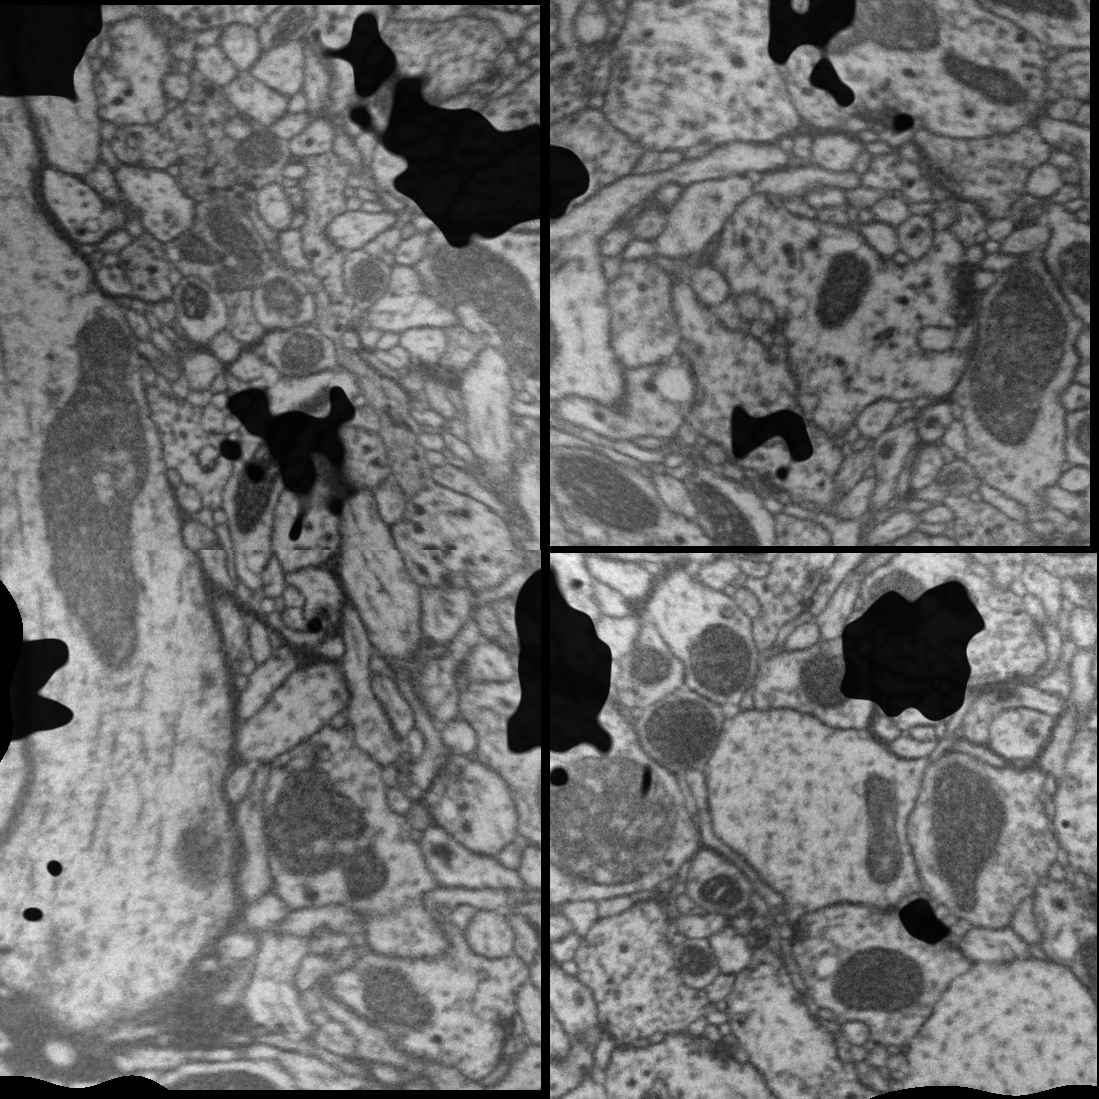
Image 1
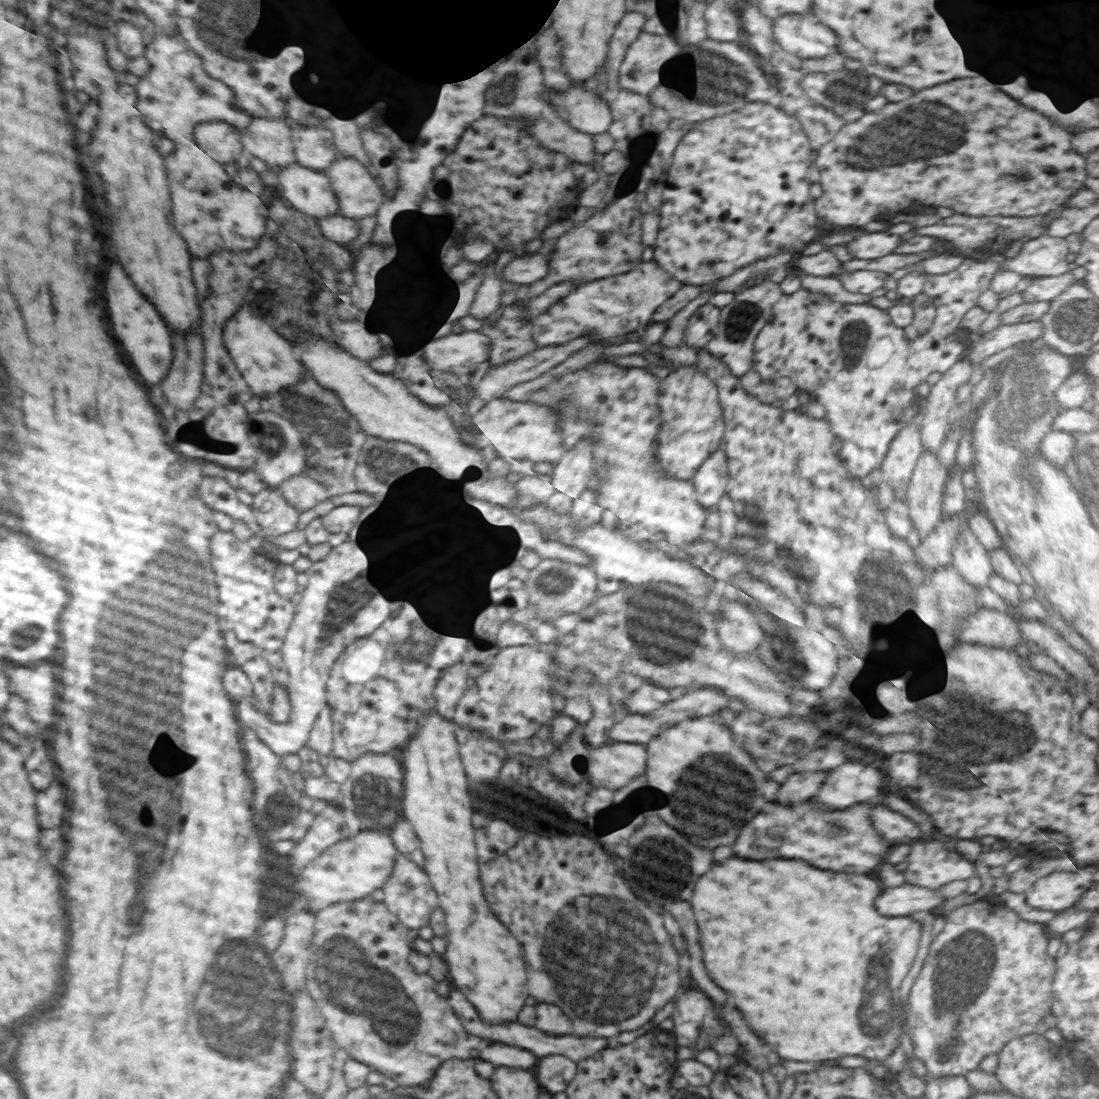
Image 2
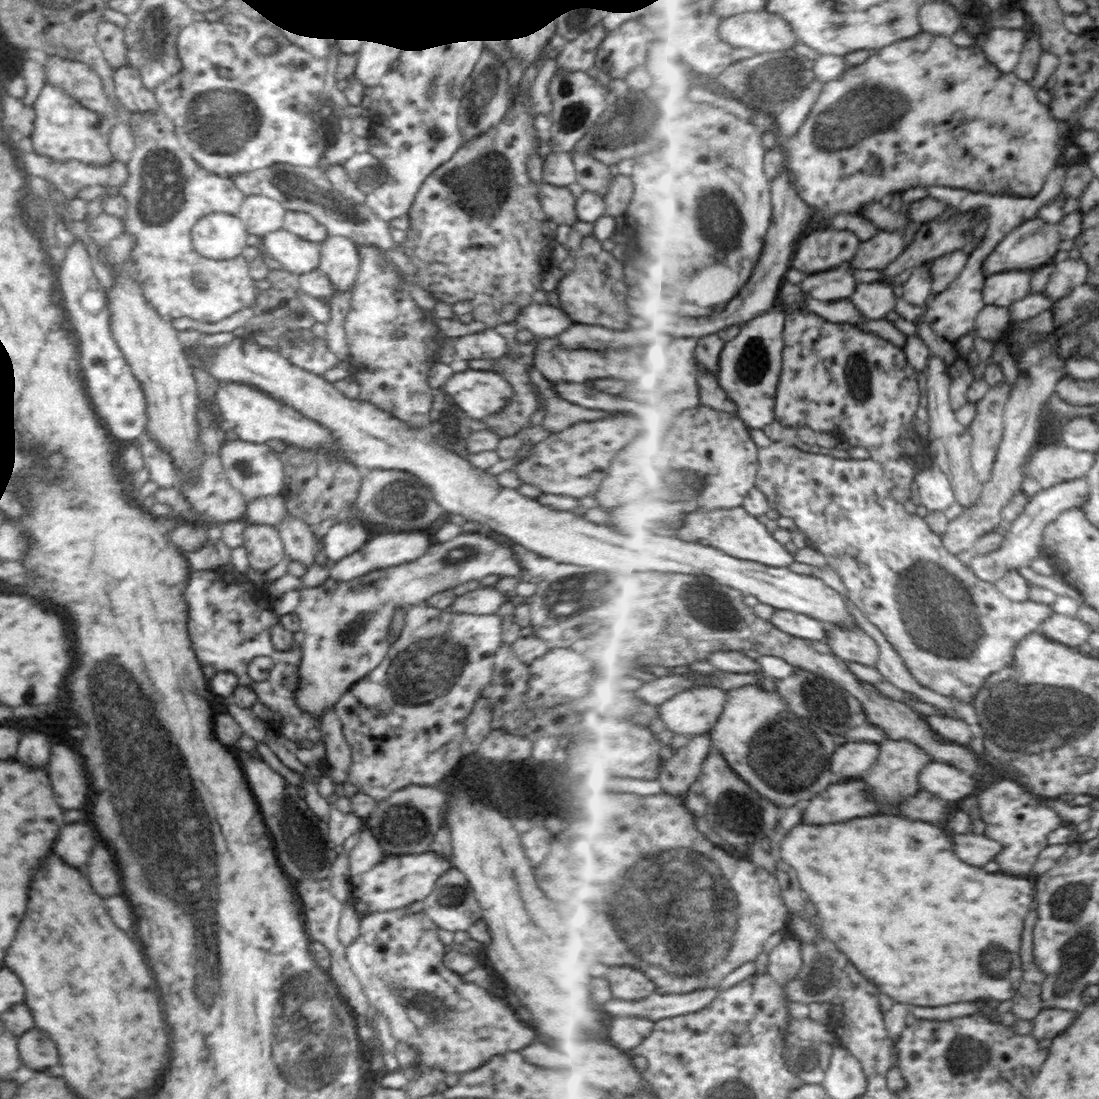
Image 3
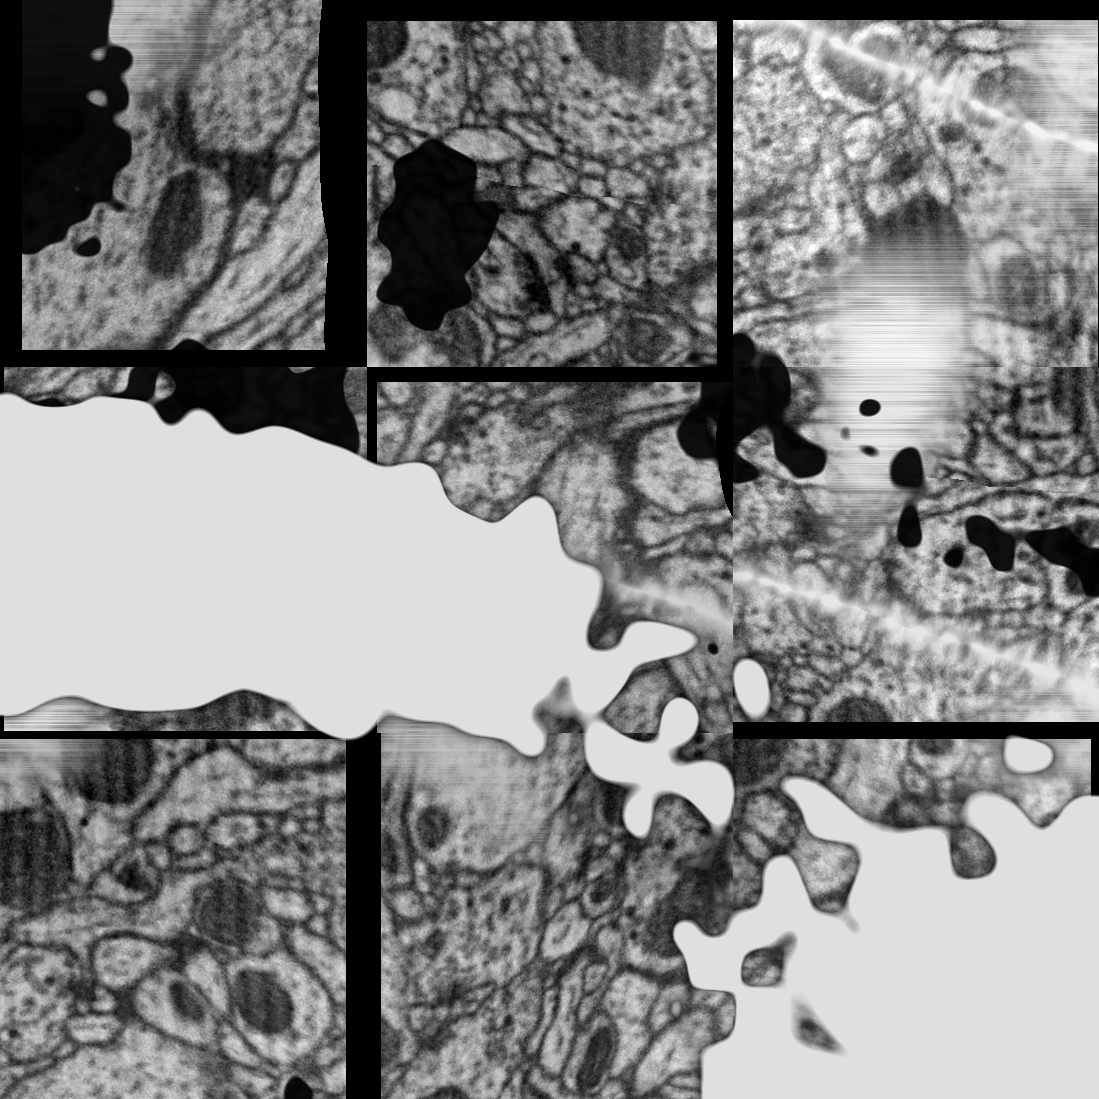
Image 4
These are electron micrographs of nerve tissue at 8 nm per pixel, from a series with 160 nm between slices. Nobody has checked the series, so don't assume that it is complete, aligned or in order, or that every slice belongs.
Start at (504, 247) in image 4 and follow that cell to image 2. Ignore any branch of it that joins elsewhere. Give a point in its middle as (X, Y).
(519, 432)

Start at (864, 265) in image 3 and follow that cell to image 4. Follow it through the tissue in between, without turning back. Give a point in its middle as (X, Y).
(944, 436)

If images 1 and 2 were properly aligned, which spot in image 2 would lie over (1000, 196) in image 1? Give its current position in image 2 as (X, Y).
(1004, 266)

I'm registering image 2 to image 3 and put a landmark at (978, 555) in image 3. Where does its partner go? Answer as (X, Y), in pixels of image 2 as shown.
(929, 513)

